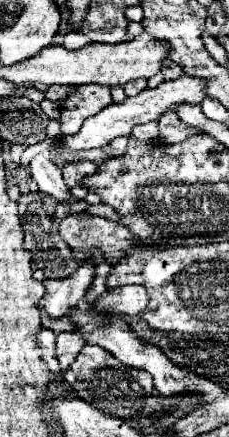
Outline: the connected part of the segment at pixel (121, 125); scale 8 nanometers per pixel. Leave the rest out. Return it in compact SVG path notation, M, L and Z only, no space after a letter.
M183 75L175 81L165 81L161 83L157 89L145 89L135 97L125 97L125 101L121 103L111 103L109 107L105 107L103 111L99 111L97 115L89 117L77 135L65 135L61 139L61 145L67 149L67 155L63 153L55 153L51 151L51 161L57 167L63 167L67 163L73 163L79 151L83 149L97 149L97 147L105 147L109 145L115 137L129 137L131 135L131 127L139 125L139 123L147 123L147 121L157 121L159 115L163 115L165 111L177 107L177 103L201 103L205 99L205 83L201 83L201 79L193 79L189 75Z

